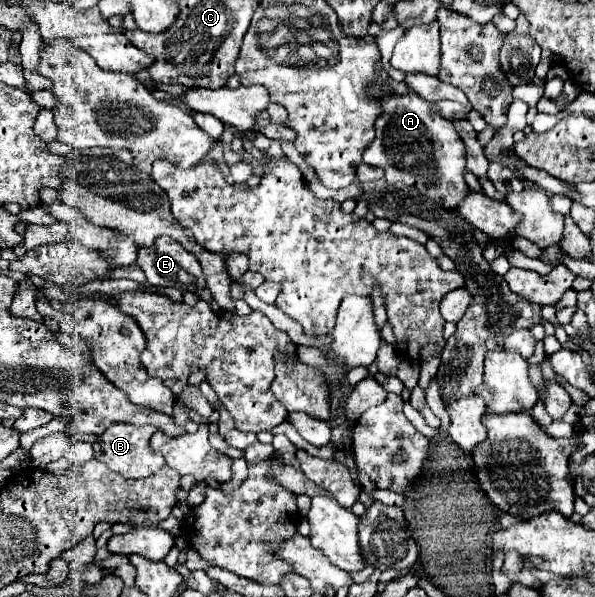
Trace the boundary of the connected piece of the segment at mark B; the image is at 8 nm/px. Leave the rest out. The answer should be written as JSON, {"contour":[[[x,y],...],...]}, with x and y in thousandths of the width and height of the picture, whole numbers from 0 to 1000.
{"contour":[[[187,710],[156,744],[160,750],[160,767],[176,774],[187,787],[200,791],[210,801],[244,801],[271,787],[277,781],[277,767],[271,760],[261,760],[250,747],[254,730],[264,724],[257,714],[220,714],[220,710]]]}

